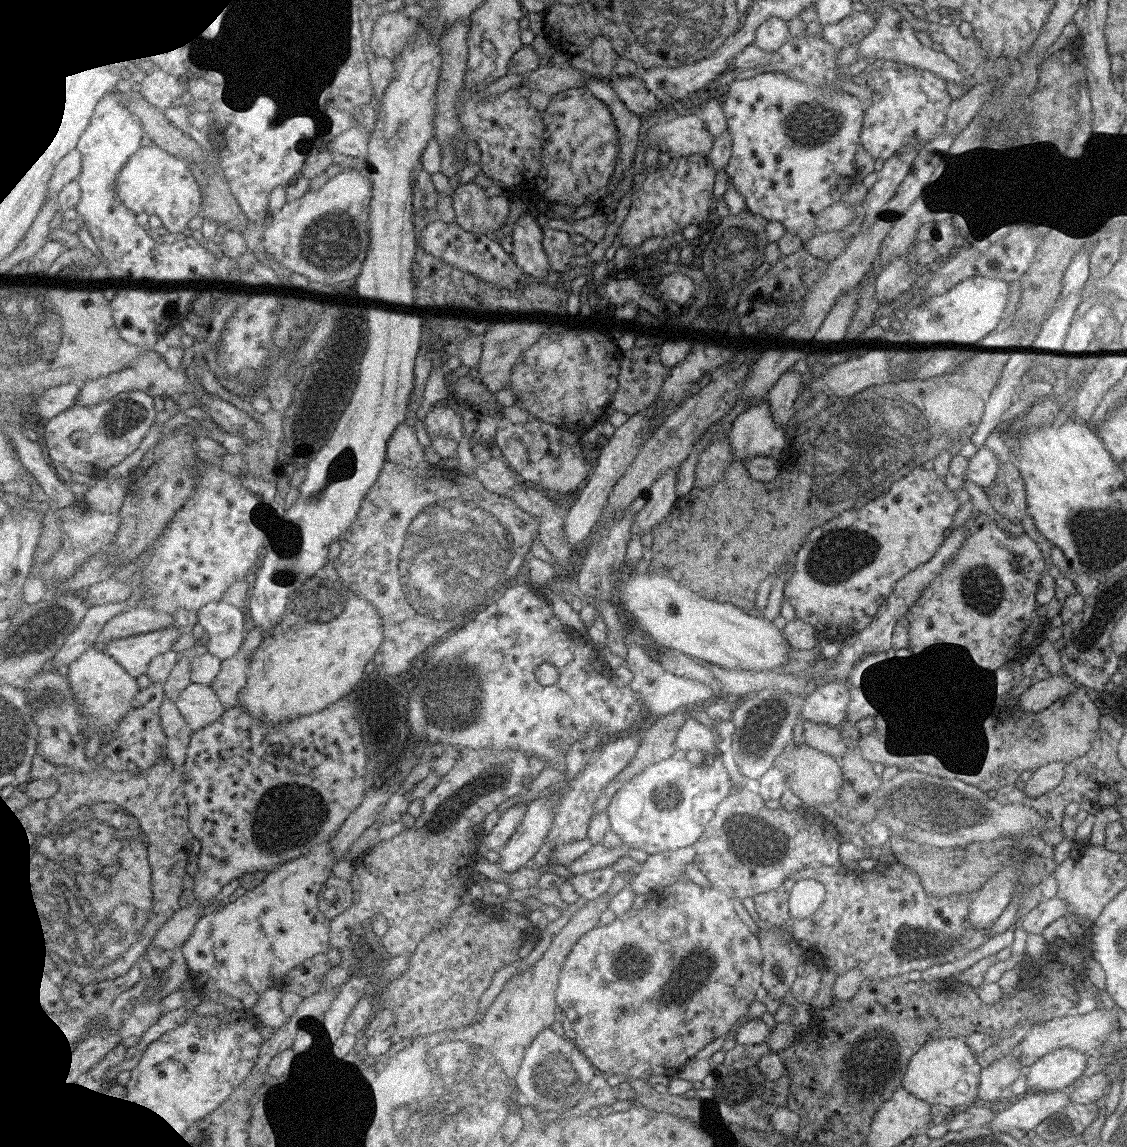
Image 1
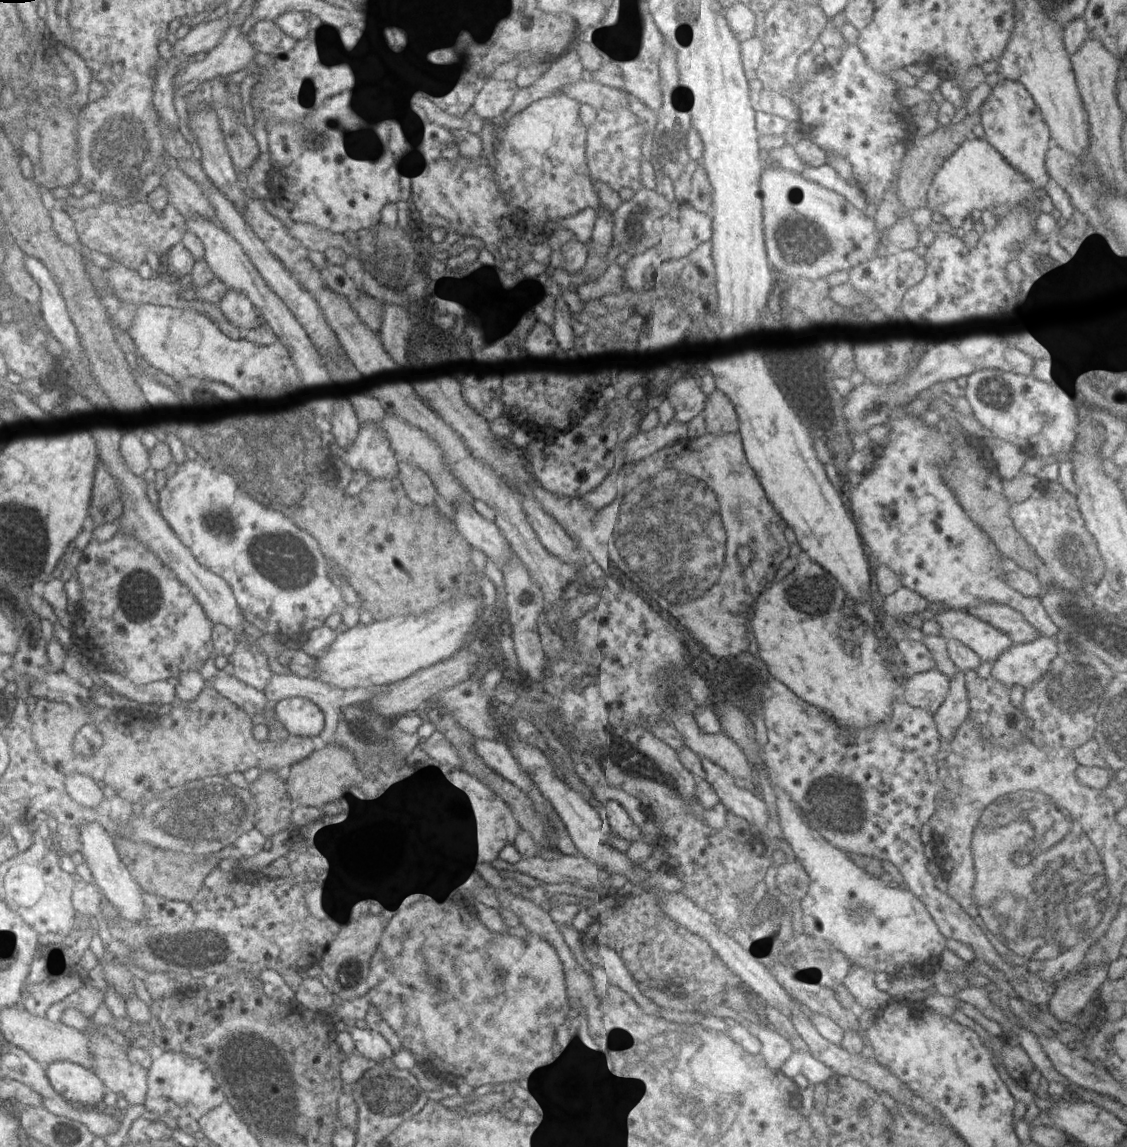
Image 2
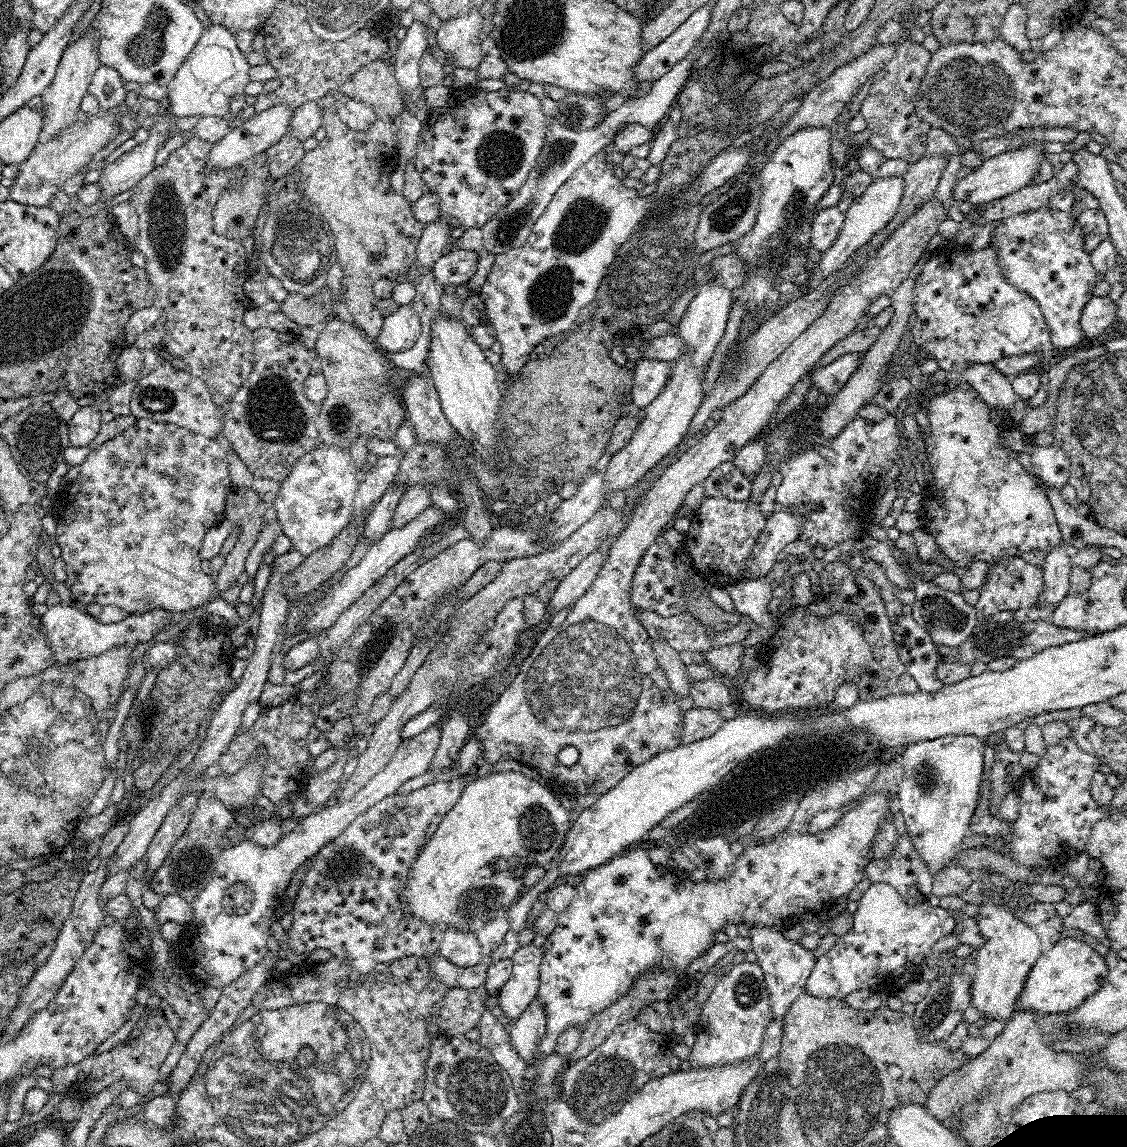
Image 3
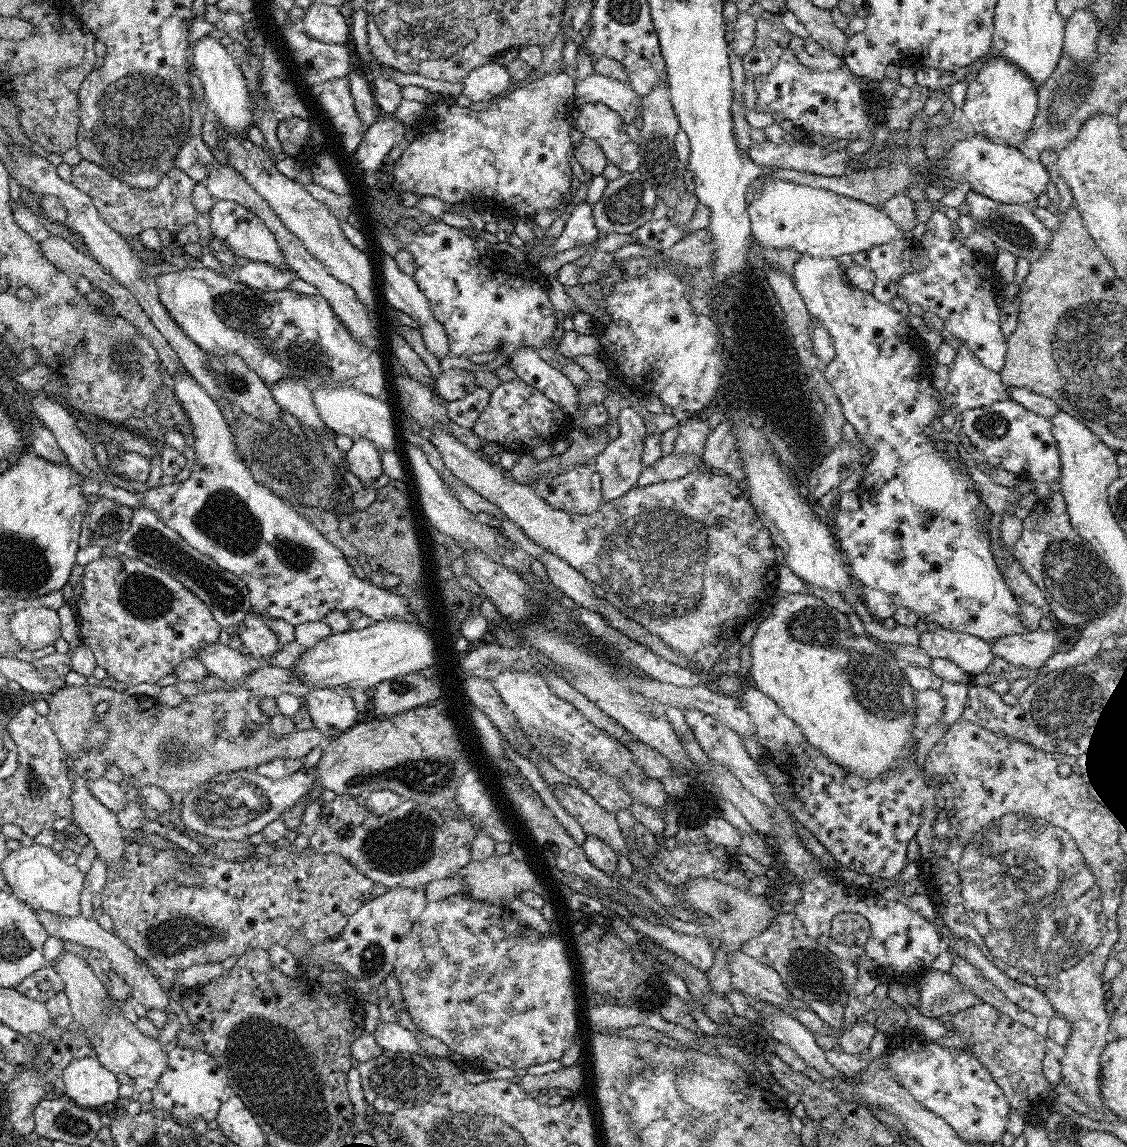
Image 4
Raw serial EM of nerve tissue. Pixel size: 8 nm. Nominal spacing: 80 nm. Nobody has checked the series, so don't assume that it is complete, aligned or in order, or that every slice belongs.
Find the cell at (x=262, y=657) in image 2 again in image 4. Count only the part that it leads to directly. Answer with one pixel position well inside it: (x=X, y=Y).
(x=262, y=642)

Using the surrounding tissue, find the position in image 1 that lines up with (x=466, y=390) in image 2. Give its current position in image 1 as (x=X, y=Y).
(x=657, y=380)

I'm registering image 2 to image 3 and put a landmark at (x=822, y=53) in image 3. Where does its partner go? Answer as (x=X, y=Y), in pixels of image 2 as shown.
(x=69, y=306)

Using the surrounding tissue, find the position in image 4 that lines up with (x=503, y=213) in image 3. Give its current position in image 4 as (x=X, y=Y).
(x=209, y=600)

